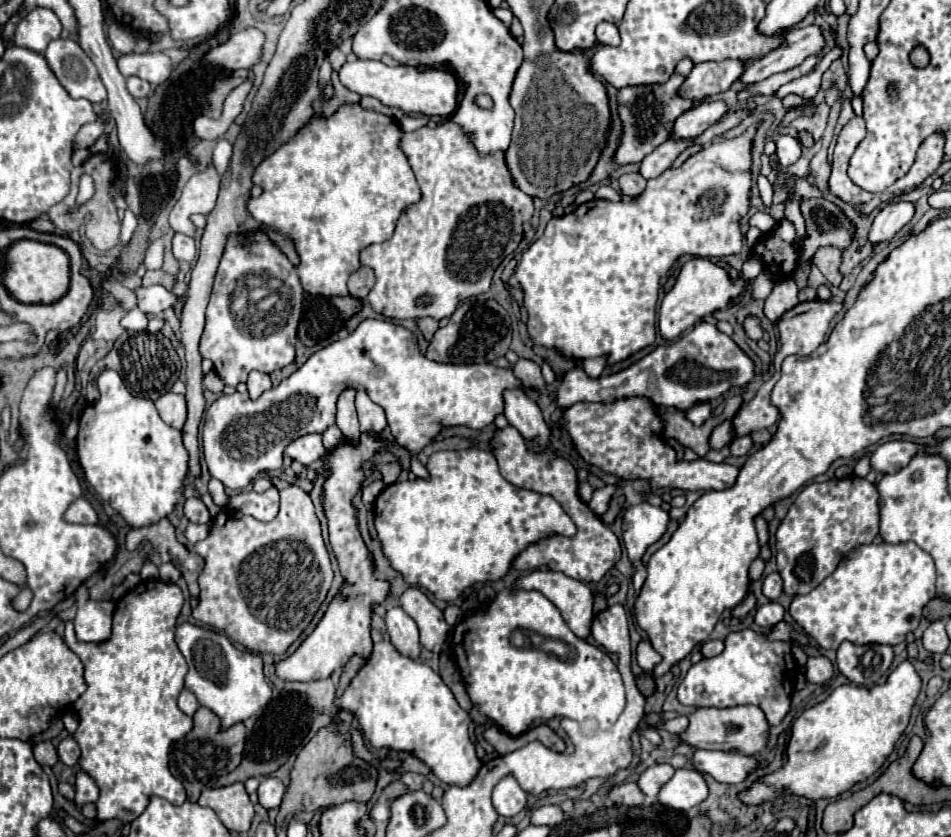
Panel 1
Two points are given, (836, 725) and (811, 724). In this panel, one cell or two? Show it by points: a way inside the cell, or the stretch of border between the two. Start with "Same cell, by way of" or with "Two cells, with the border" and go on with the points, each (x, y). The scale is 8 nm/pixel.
Same cell, by way of (823, 726)

